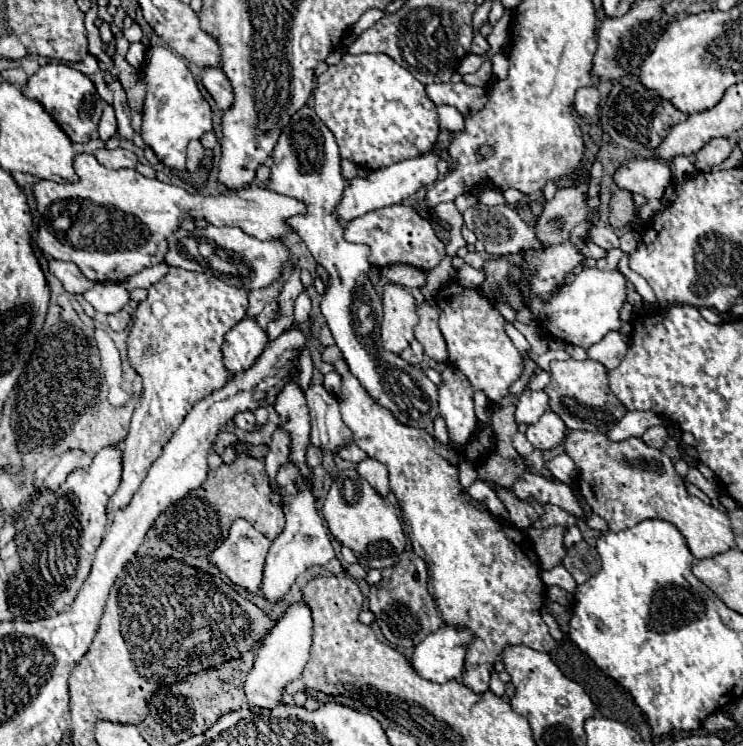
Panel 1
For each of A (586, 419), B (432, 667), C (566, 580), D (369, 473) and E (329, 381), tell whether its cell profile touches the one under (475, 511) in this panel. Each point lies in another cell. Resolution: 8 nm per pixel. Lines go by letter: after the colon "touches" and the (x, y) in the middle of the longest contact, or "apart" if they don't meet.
A: apart
B: touches (466, 645)
C: touches (542, 578)
D: touches (386, 468)
E: touches (340, 380)

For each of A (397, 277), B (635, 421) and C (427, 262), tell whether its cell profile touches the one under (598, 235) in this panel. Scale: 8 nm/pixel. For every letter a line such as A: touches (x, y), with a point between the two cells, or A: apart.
A: apart
B: apart
C: apart

